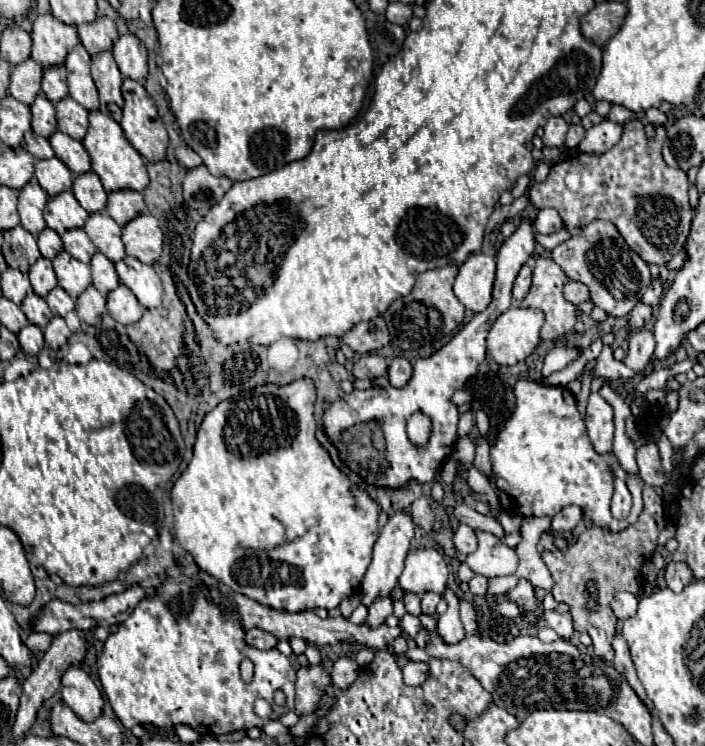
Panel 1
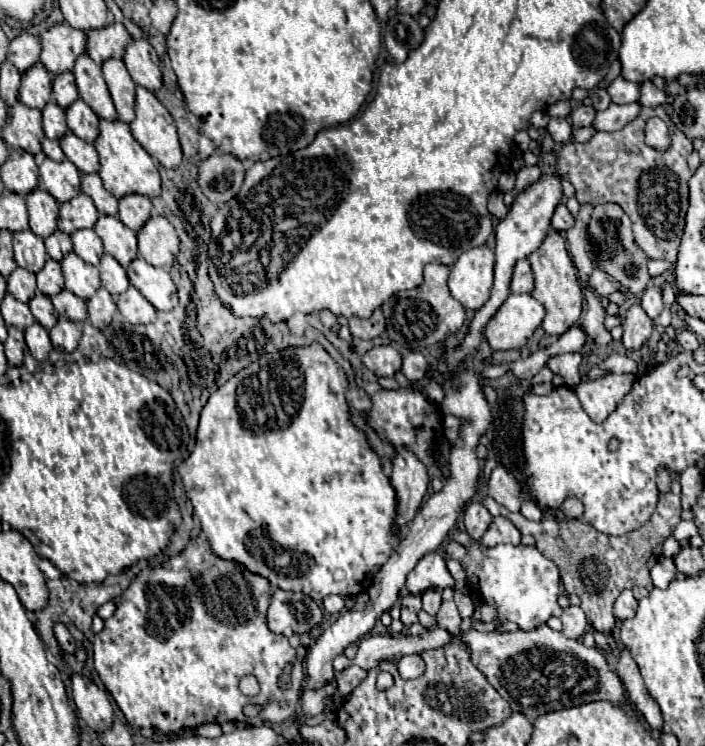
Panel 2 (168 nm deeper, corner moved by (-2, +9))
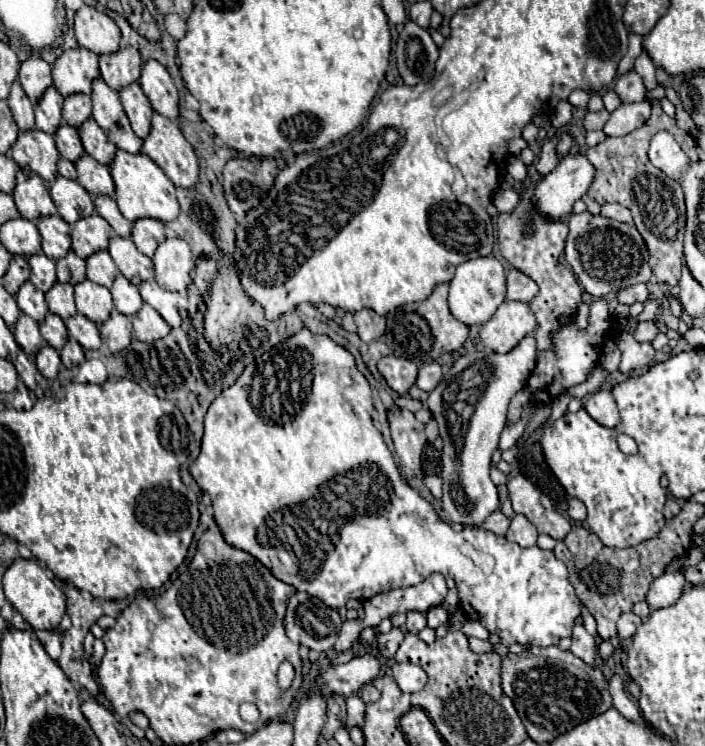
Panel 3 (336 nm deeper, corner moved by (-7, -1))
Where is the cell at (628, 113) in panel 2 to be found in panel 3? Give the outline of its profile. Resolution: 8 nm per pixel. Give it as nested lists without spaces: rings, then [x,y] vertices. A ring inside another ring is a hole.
[[[647,100],[637,104],[621,104],[615,112],[611,112],[603,132],[607,136],[625,136],[637,128],[641,128],[651,116],[651,104]]]

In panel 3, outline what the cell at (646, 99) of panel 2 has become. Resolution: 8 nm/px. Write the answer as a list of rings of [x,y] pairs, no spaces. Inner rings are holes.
[[[641,54],[637,60],[635,60],[635,68],[633,68],[645,82],[647,90],[655,90],[657,82],[655,82],[655,66],[651,64],[651,58],[647,54]]]

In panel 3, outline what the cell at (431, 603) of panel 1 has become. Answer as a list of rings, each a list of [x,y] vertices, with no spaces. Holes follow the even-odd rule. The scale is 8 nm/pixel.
[[[433,606],[429,612],[427,612],[427,626],[429,628],[437,628],[441,624],[445,624],[449,618],[449,612],[445,606]]]

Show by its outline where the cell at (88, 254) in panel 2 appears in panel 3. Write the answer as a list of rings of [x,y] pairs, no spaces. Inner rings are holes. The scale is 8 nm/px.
[[[99,250],[99,252],[91,254],[85,262],[87,262],[87,278],[95,284],[103,284],[109,288],[111,282],[115,280],[115,276],[119,274],[119,270],[107,250]]]

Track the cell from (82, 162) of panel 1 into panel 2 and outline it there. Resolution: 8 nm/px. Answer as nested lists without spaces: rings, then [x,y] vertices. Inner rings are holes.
[[[70,130],[66,132],[66,136],[60,140],[60,146],[66,154],[66,158],[82,172],[82,174],[92,174],[100,170],[100,162],[98,162],[98,152],[92,144],[82,142],[76,134],[70,134]]]

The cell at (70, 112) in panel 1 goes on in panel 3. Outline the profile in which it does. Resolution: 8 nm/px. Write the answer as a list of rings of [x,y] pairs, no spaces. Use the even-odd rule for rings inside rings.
[[[93,118],[85,120],[79,128],[79,136],[83,142],[83,148],[89,156],[93,156],[97,162],[109,166],[109,162],[113,160],[115,154],[115,144],[111,144],[111,140],[107,140],[107,134],[95,124]]]

